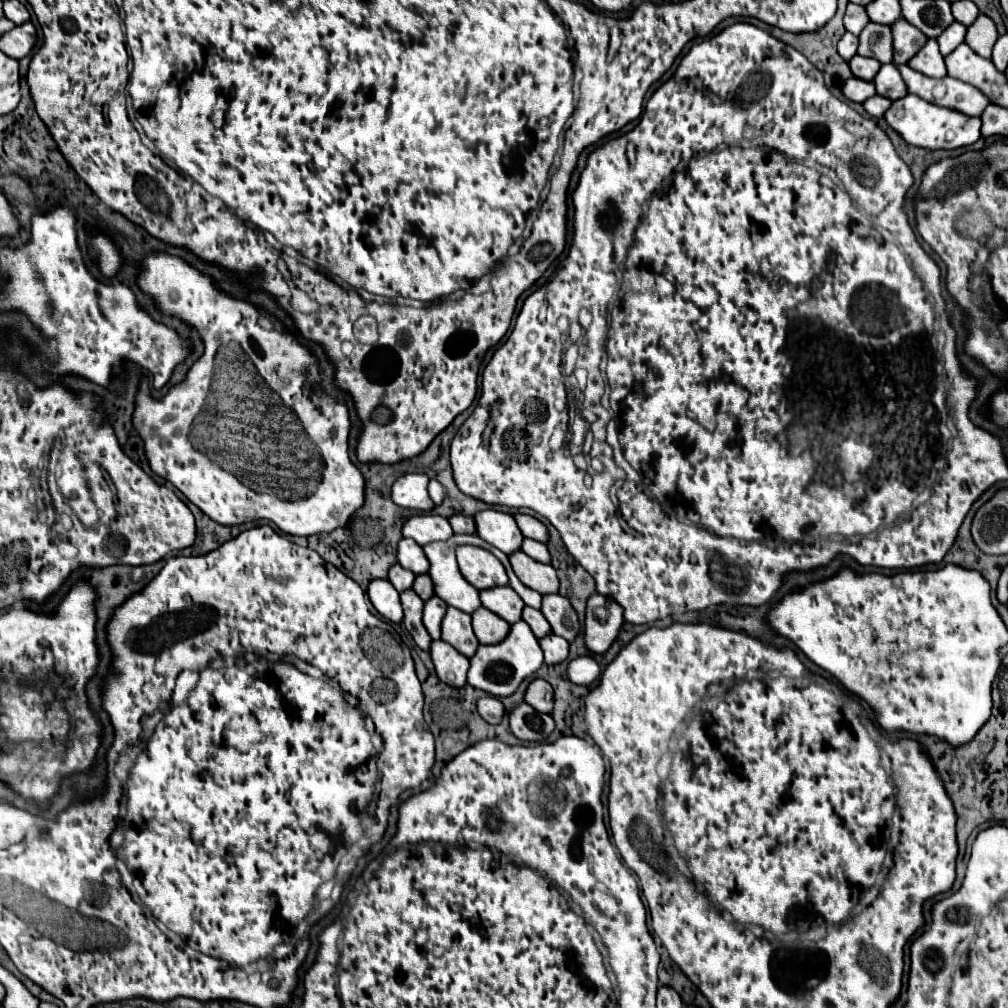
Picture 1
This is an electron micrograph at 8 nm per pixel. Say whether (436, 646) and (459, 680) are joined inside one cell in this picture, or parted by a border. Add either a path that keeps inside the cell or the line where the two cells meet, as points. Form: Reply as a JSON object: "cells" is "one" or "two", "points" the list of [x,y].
{"cells":"one","points":[[452,669],[459,674]]}

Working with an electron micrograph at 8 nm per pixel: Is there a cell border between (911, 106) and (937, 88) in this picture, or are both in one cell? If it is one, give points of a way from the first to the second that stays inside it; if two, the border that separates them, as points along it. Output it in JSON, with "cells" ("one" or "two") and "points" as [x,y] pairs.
{"cells":"two","points":[[908,94],[916,95],[939,107],[960,111],[963,115],[968,115],[969,117],[979,117]]}

